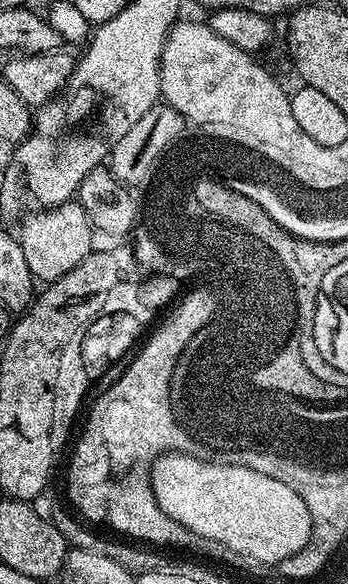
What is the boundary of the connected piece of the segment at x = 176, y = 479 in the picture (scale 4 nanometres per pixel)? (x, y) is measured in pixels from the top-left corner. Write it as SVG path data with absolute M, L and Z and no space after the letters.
M173 450L159 455L155 460L150 469L150 484L160 509L164 509L164 513L168 513L172 521L196 533L199 540L211 539L238 555L251 555L258 563L277 565L286 557L300 553L313 537L313 519L300 493L296 493L296 489L284 485L283 482L246 466L216 463Z

